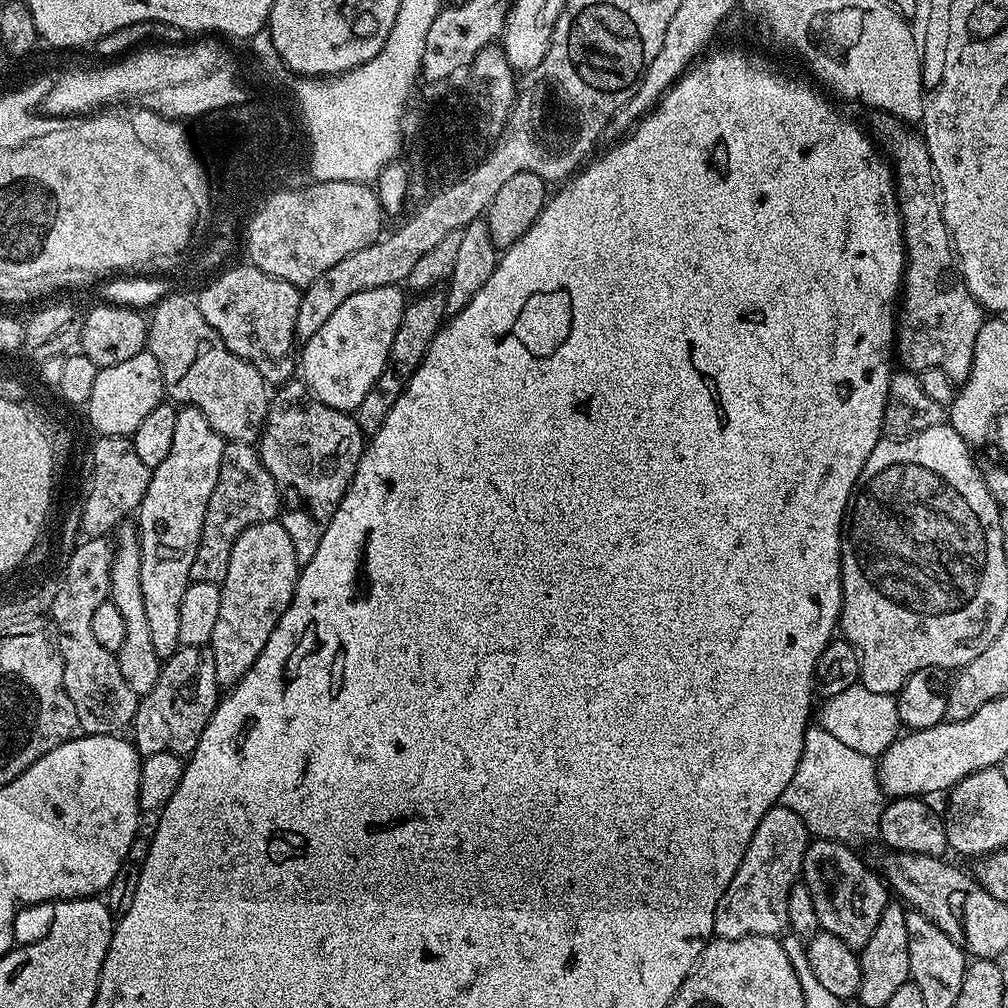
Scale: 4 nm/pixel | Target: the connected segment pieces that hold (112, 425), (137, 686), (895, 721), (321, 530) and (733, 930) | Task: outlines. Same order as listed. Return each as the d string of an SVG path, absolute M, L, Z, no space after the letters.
M145 350L134 354L134 358L127 362L118 362L118 366L99 369L94 378L94 390L90 390L86 405L93 433L131 437L132 432L138 430L138 426L146 419L146 414L150 414L150 410L154 410L154 406L158 406L165 396L162 370L152 352Z
M131 523L120 524L114 536L112 569L110 570L110 602L118 606L126 622L126 638L116 652L118 670L122 670L122 678L126 678L126 686L134 690L139 698L154 690L154 682L158 682L158 674L162 667L162 657L154 650L154 642L150 635L150 625L146 618L146 606L142 602L142 570L140 569L140 537Z
M859 682L850 690L842 690L842 694L827 697L821 704L824 705L818 708L818 727L840 739L844 745L858 750L858 754L879 758L901 735L902 725L895 696L874 694L874 690L866 690Z
M293 378L287 384L279 385L271 393L266 422L260 431L258 451L266 470L270 470L278 486L283 503L304 504L304 508L281 511L278 517L286 534L290 534L290 542L294 542L296 563L302 566L310 562L310 558L314 558L314 550L318 550L318 542L322 542L322 534L326 534L330 518L334 518L334 510L338 510L346 490L352 485L360 457L366 451L365 434L358 426L353 413L334 410L334 406L318 402L318 398L314 398L312 391L304 385L303 379Z
M777 806L771 808L764 815L762 822L758 822L758 830L754 830L754 838L750 838L750 846L746 846L746 854L742 854L742 863L738 865L738 871L734 873L734 878L730 878L730 886L726 886L726 890L722 894L722 898L718 898L718 906L714 910L714 933L719 938L742 938L750 934L762 934L763 936L779 937L785 931L788 923L788 915L786 914L786 902L790 902L790 890L801 879L804 870L804 859L806 858L806 850L810 843L810 833L808 827L802 822L802 818L798 818L798 814L794 814L794 810Z

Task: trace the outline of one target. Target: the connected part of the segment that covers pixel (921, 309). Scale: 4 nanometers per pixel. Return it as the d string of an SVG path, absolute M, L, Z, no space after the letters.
M876 112L873 117L871 135L883 145L886 152L888 147L887 155L894 165L896 201L900 207L900 221L904 231L904 283L902 295L898 300L895 355L899 363L900 360L904 363L901 365L907 371L919 374L927 368L937 368L948 375L953 382L963 382L970 374L974 358L974 342L978 338L978 330L984 325L985 309L981 308L980 303L972 297L964 284L963 276L958 271L952 239L948 237L946 222L942 218L936 173L932 171L930 154L923 135L915 127L897 120L895 116L889 116L886 112Z

